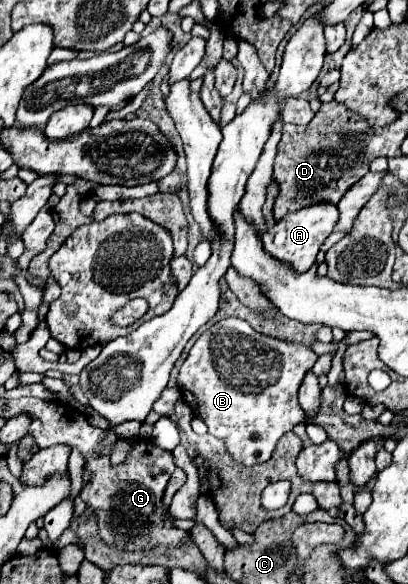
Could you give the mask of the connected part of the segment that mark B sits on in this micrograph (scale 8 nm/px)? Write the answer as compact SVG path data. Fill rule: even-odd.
M222 319L198 337L194 347L184 361L178 385L186 403L192 407L194 415L204 419L208 425L208 433L222 439L228 447L228 453L242 465L256 465L270 459L278 439L292 431L294 425L304 423L306 415L298 405L298 389L302 385L302 377L314 367L318 355L296 341L280 341L274 337L266 337L254 331L242 319Z

